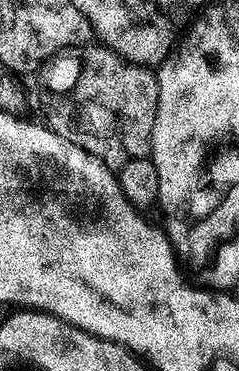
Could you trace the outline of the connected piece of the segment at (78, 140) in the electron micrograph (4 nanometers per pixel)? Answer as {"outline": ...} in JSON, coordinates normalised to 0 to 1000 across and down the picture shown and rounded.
{"outline":[[[351,124],[255,146],[176,191],[180,237],[197,245],[180,259],[180,302],[197,310],[188,332],[255,372],[389,415],[444,453],[494,458],[523,447],[523,437],[594,431],[632,418],[665,210],[628,181],[540,167],[444,124],[381,127]]]}

